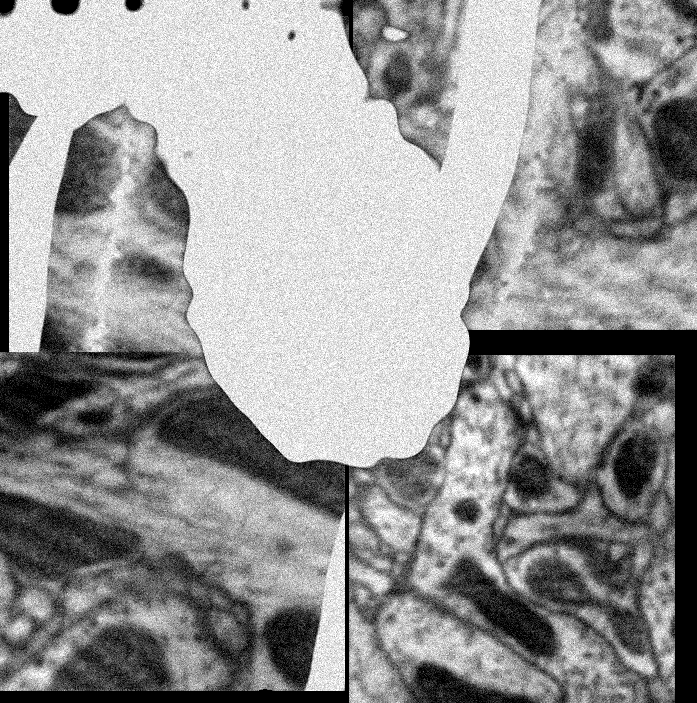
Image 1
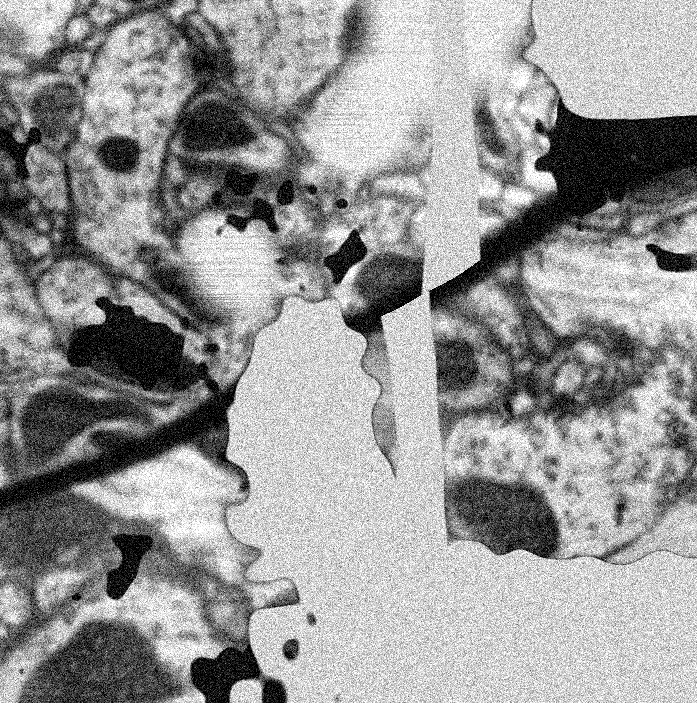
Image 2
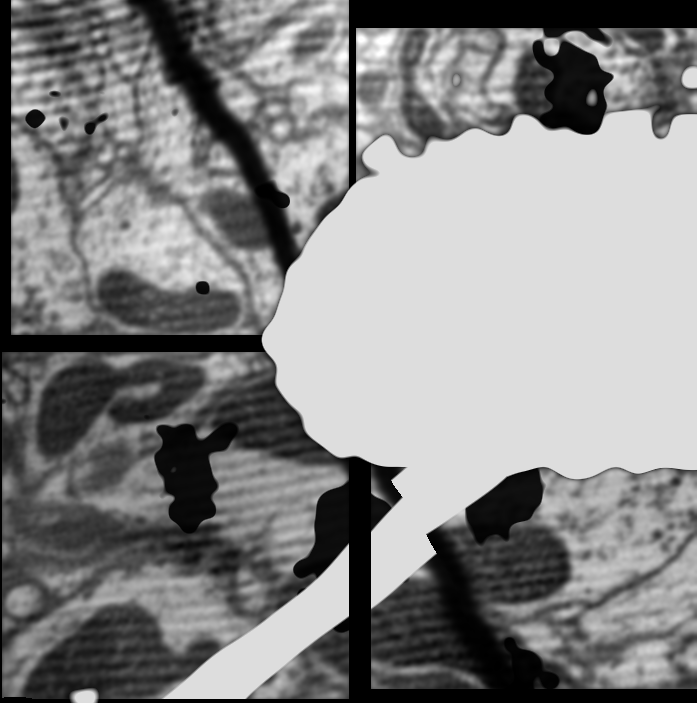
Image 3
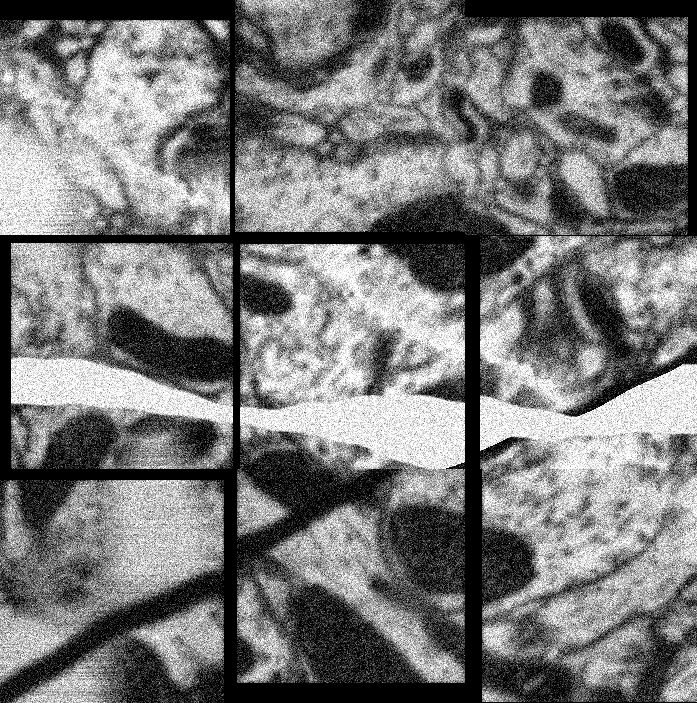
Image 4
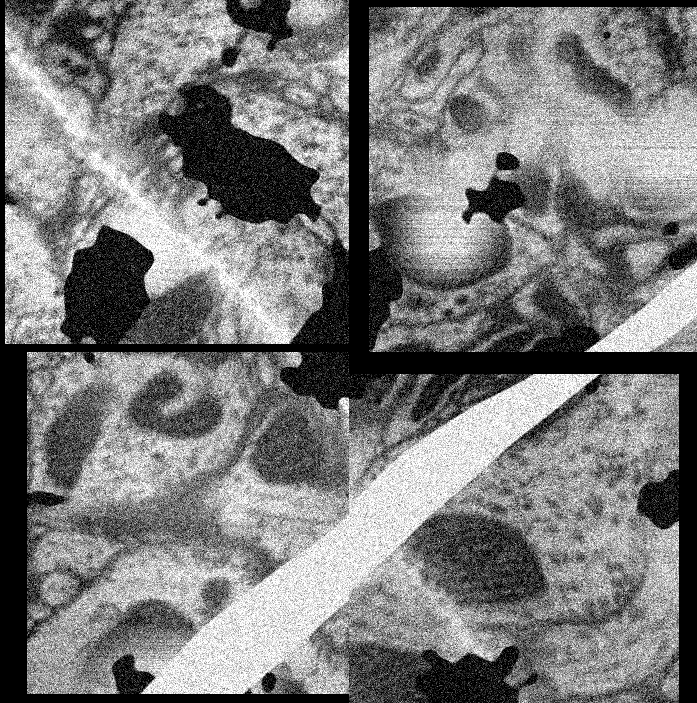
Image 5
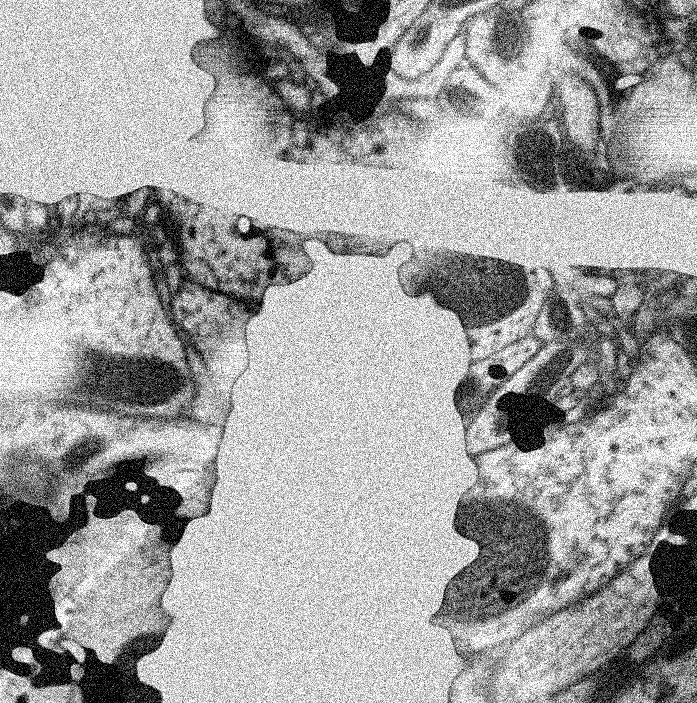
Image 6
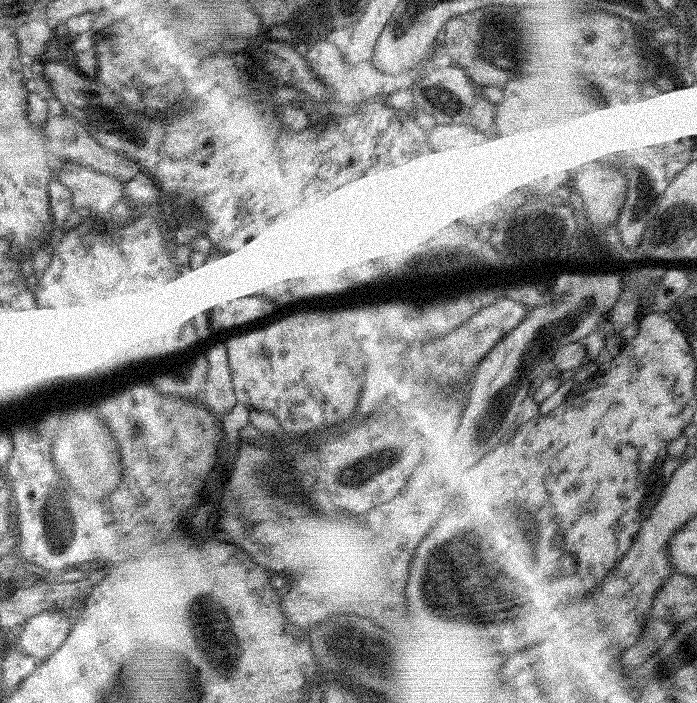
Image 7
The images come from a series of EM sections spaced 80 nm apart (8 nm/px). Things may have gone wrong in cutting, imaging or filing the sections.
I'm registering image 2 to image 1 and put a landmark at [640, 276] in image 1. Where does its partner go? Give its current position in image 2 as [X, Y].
[613, 274]

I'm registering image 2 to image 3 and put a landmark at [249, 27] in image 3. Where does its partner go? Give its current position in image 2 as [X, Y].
[288, 86]

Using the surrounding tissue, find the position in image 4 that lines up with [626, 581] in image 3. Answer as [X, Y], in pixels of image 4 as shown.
[605, 568]

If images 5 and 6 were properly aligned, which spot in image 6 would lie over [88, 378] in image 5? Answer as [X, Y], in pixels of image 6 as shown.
[12, 437]

